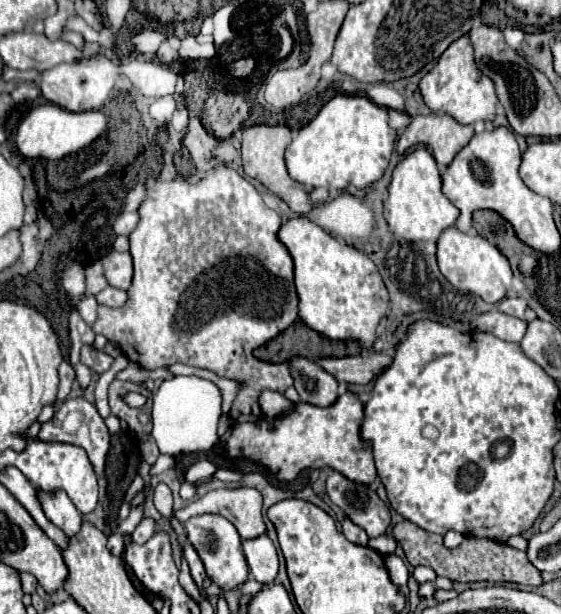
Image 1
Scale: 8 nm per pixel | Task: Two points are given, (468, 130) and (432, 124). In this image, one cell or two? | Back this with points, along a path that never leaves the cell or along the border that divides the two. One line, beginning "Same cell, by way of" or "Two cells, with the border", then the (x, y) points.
Same cell, by way of (450, 128)

